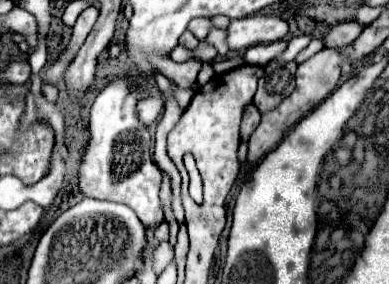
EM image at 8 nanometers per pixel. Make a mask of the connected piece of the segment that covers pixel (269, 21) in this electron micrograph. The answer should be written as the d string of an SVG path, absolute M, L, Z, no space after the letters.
M247 16L231 20L227 28L229 50L245 52L253 44L271 44L283 40L287 34L287 22L277 16Z

